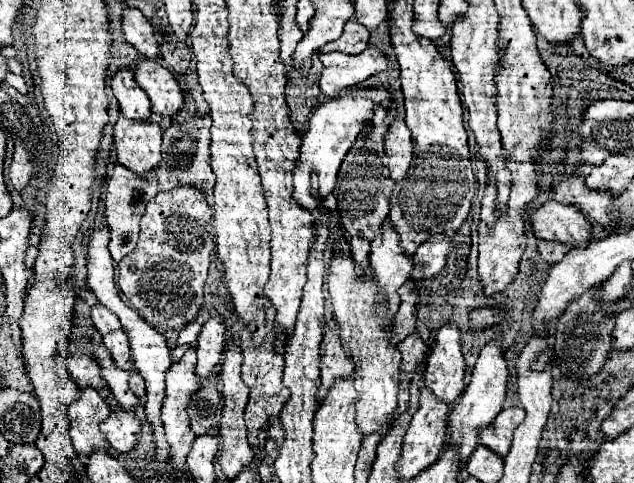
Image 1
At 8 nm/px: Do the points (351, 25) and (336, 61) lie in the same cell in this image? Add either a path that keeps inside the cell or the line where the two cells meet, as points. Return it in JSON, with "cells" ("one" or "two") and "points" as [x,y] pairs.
{"cells":"two","points":[[321,53],[343,52],[344,54],[356,55],[361,54],[362,52],[364,52],[364,50],[366,50],[366,48],[369,47]]}

